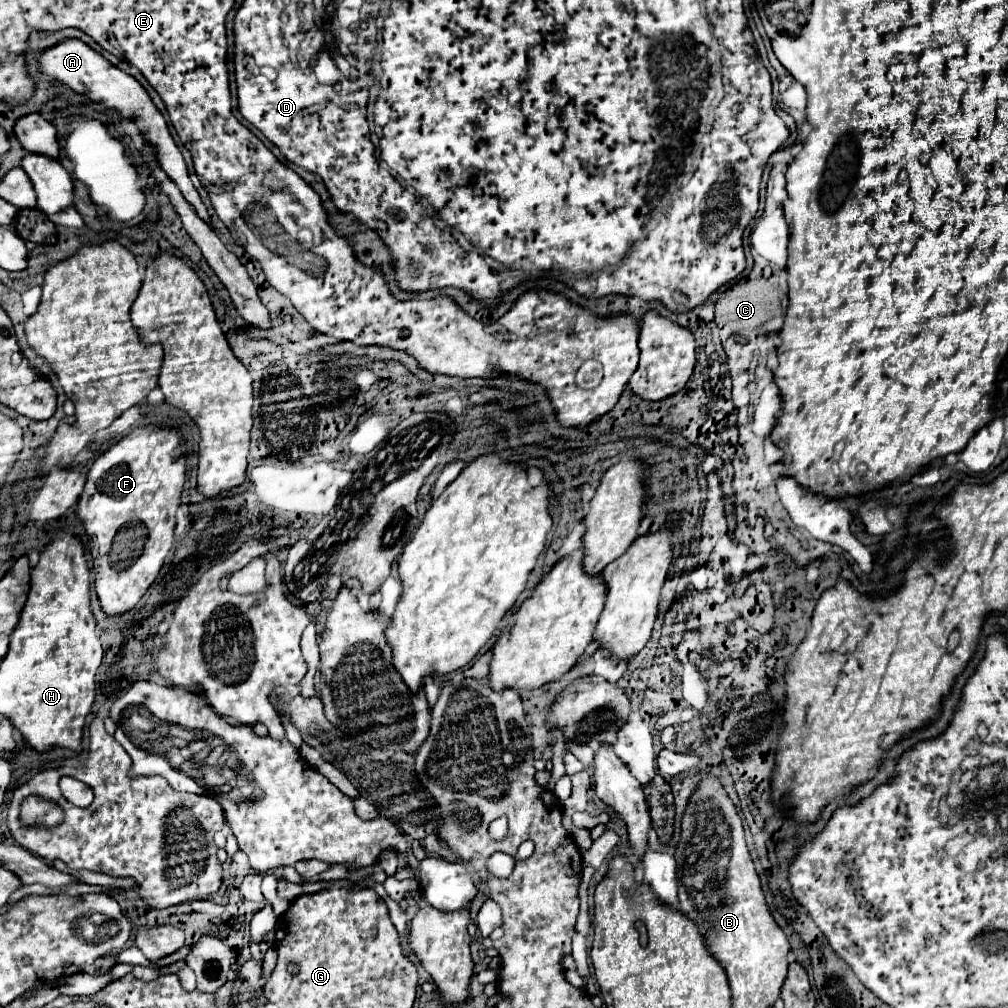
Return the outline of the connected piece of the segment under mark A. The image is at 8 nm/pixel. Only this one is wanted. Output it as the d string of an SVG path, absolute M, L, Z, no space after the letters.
M65 39L65 41L61 41L61 43L53 45L53 47L47 47L47 49L43 49L39 53L37 61L39 61L39 69L45 75L49 75L51 79L57 79L57 81L69 85L71 89L75 89L77 93L85 93L91 101L101 101L105 107L113 107L113 109L121 111L125 117L133 119L137 123L139 131L155 147L157 159L161 163L161 167L165 169L165 173L177 183L177 187L181 189L183 197L195 207L195 211L199 213L199 217L205 219L205 221L209 221L207 209L205 209L205 205L203 205L197 189L193 187L193 183L189 179L183 155L177 149L173 137L169 135L169 129L167 129L167 123L165 123L163 115L157 111L157 107L153 105L151 97L147 95L147 91L141 87L141 83L135 77L123 73L119 67L115 67L113 63L109 63L101 53L97 53L95 49L91 49L81 39Z

